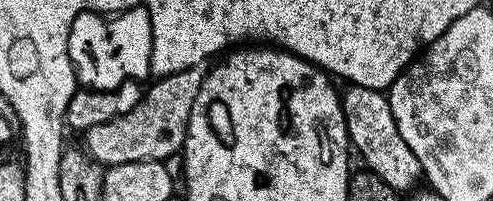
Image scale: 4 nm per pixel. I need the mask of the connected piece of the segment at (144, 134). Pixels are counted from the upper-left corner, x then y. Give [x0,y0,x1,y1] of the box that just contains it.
[83,66,206,169]

